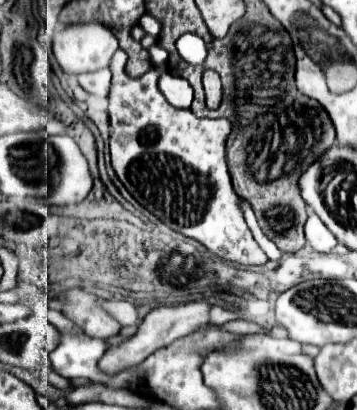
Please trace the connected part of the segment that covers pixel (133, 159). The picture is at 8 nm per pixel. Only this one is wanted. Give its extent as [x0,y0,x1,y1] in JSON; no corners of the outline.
[110,52,268,266]

